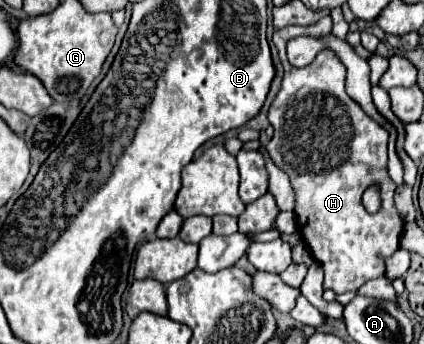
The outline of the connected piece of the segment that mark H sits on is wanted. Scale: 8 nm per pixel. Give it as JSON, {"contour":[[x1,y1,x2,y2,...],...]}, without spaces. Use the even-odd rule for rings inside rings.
{"contour":[[330,17,310,27,290,25,274,31,272,41,284,65,284,81,268,111,274,137,266,149,272,161,290,177,296,193,296,223,312,257,324,269,324,289,332,289,340,295,358,291,362,283,384,277,384,261,400,249,404,225,392,203,396,185,386,171,388,133,376,121,368,119,358,103,346,95,346,67,342,67,342,61,330,49,318,53,316,59,302,69,292,67,286,59,286,43,290,39,300,35,322,39,330,33],[372,185,380,189,382,207,378,213,368,213,362,205,362,195]]}

